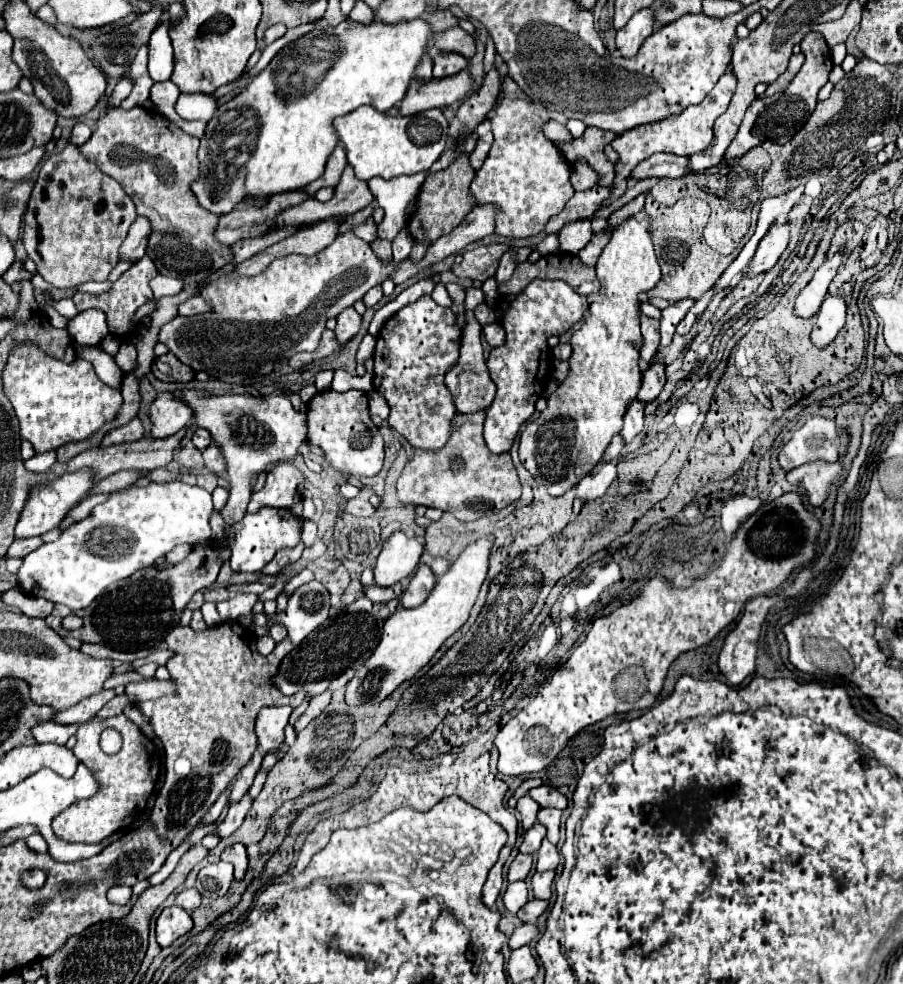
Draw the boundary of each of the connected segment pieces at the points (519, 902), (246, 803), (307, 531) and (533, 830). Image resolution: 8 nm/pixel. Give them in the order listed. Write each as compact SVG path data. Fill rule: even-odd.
M525 882L509 884L505 894L503 894L503 902L505 902L505 908L511 914L517 914L517 910L521 906L525 906L525 902L527 902L527 886L525 886Z
M245 794L245 796L243 796L239 802L235 802L235 804L229 808L229 814L227 814L227 818L219 822L217 834L219 834L221 838L227 838L227 836L231 836L231 834L233 834L233 832L235 832L235 830L241 826L241 822L243 822L245 814L249 812L251 804L253 804L253 798L249 798L249 794Z
M305 520L303 522L303 542L305 542L305 546L311 546L313 542L315 542L315 538L317 538L317 524L315 522L311 522L311 520Z
M535 822L535 824L525 832L525 838L523 838L523 844L519 846L519 852L523 852L523 854L533 854L533 852L537 852L543 838L545 838L545 826L539 824L539 822Z

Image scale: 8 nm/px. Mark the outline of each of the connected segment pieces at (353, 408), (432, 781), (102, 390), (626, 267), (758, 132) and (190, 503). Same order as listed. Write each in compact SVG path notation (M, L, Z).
M323 390L317 392L307 404L307 428L309 442L325 450L325 460L341 474L351 476L375 476L383 466L383 438L379 428L371 422L367 394L361 390Z
M487 752L483 756L479 756L477 760L455 760L451 766L437 766L435 770L429 770L429 772L423 772L423 774L405 774L397 766L387 768L385 780L379 784L377 792L371 798L367 798L361 804L355 804L351 810L347 810L339 816L331 816L331 818L317 824L317 828L307 836L307 840L301 848L301 854L299 854L299 860L297 860L297 870L301 872L309 864L311 856L317 854L323 848L323 844L329 842L329 836L333 834L337 824L341 828L359 828L359 826L367 826L367 824L373 824L373 822L381 820L383 816L387 816L389 812L393 812L401 806L411 806L411 808L417 808L417 810L429 810L429 806L435 806L439 800L443 800L451 794L457 794L457 796L463 796L465 802L469 802L475 808L487 812L509 834L509 840L503 846L503 852L499 854L499 860L491 868L489 878L483 886L483 904L487 908L491 908L495 904L495 900L499 896L499 890L501 890L501 884L503 884L503 864L507 862L509 852L511 852L511 848L515 844L515 838L517 838L517 818L503 806L505 792L507 792L507 784L503 780L499 780L495 774L491 774L491 770L489 770L489 754Z
M21 342L15 346L7 358L5 370L3 370L3 392L9 398L9 402L15 408L15 414L21 424L21 438L29 440L35 448L35 452L49 452L57 450L59 446L75 440L85 440L91 434L95 434L105 422L111 422L117 414L117 410L123 404L121 392L109 388L99 380L95 374L91 362L87 360L75 360L73 364L65 364L57 358L51 358L45 354L37 344L33 342Z
M627 218L621 226L613 230L611 240L605 246L595 266L601 290L597 294L597 300L589 304L581 328L575 330L571 336L573 354L569 358L569 374L563 380L563 384L547 398L547 408L535 420L527 422L525 432L521 434L521 446L519 446L521 464L531 472L531 476L539 484L547 488L551 496L561 496L567 490L571 490L601 460L611 438L621 432L627 406L637 398L637 392L641 388L641 370L637 366L639 348L643 342L639 332L639 318L641 318L639 296L651 290L661 276L659 262L651 246L649 222L651 222L649 218L643 218L643 222Z
M809 32L801 42L801 52L805 54L805 62L803 62L801 70L797 72L797 76L791 80L789 88L775 96L757 98L747 108L741 128L727 150L727 158L743 156L745 152L749 152L751 148L755 148L763 142L777 142L777 144L789 142L795 136L795 132L799 132L803 128L803 122L807 122L807 118L813 114L815 104L817 104L817 92L827 84L827 76L833 68L831 50L819 32Z
M183 480L151 482L143 488L133 486L113 492L103 504L93 508L89 518L73 524L59 540L27 554L17 572L17 582L31 596L65 604L73 612L83 610L111 582L129 578L137 570L151 566L175 546L209 540L211 510L211 494Z

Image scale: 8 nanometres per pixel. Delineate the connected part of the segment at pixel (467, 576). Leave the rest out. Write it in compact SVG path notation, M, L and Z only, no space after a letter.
M487 536L467 546L463 554L457 558L457 562L447 570L447 574L437 580L433 594L425 600L425 604L421 604L419 608L399 606L397 612L391 614L391 618L383 626L379 646L347 684L345 702L349 706L379 704L385 698L389 698L401 682L411 680L417 674L417 670L421 670L435 656L441 644L467 622L471 606L475 604L479 588L487 574L491 542L493 538Z

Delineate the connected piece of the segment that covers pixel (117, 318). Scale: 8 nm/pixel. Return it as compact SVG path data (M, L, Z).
M143 256L143 258L141 258L139 262L135 262L125 274L121 274L121 278L119 278L117 282L113 282L107 292L97 294L97 296L75 292L75 294L73 294L73 302L75 302L75 306L77 306L79 312L89 310L89 308L101 310L101 312L105 314L105 318L107 318L109 332L115 334L117 338L127 338L127 336L131 336L131 332L133 332L133 328L135 328L135 326L131 324L131 318L133 318L133 314L137 312L137 308L143 306L145 302L151 302L151 300L153 300L153 292L151 292L151 288L149 288L149 282L151 282L153 276L157 276L157 268L155 268L155 264L151 262L151 258Z

